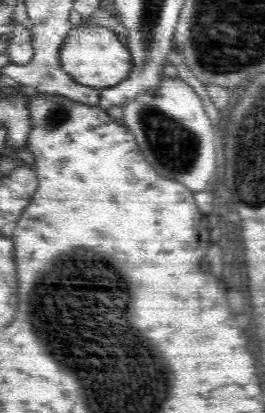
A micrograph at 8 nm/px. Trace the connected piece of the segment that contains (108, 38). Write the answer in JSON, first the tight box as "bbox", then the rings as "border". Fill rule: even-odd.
{"bbox":[60,22,131,89],"border":[[[84,22],[74,26],[60,48],[61,67],[77,83],[97,89],[105,89],[120,84],[131,71],[131,52],[124,40],[116,33],[94,25],[84,25]]]}

